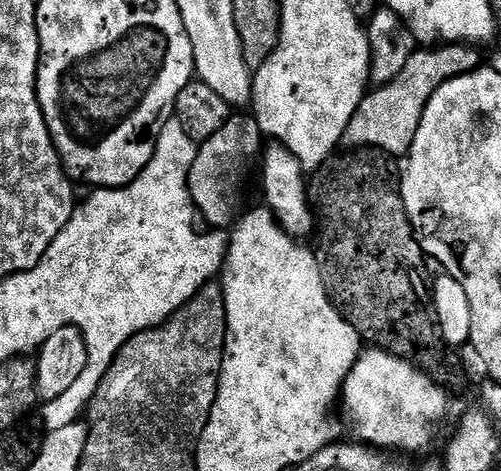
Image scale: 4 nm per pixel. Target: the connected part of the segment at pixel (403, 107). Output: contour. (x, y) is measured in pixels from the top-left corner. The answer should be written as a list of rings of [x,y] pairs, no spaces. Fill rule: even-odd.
[[[444,43],[437,48],[440,49],[437,53],[432,49],[435,48],[417,48],[402,73],[393,82],[373,88],[365,94],[362,99],[364,108],[360,109],[356,119],[352,121],[351,129],[348,129],[351,142],[380,144],[386,149],[407,155],[414,143],[414,135],[418,135],[426,103],[430,103],[430,95],[434,95],[434,91],[438,91],[438,87],[451,77],[472,73],[481,68],[479,48],[463,43]]]

